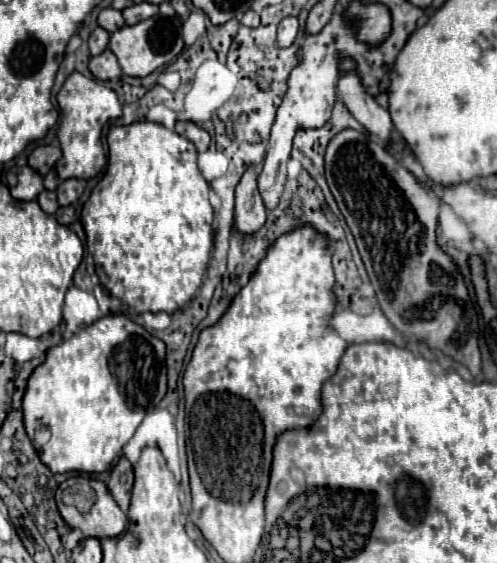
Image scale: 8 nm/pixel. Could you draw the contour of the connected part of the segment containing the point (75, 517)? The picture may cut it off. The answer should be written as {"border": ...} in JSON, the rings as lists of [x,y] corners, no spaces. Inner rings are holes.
{"border":[[[88,479],[86,481],[98,495],[98,501],[88,513],[80,513],[76,507],[68,507],[60,501],[60,493],[56,495],[58,499],[58,509],[62,519],[72,527],[82,531],[84,537],[96,537],[96,539],[106,539],[106,537],[116,537],[124,531],[126,527],[126,513],[116,505],[112,499],[110,491],[102,481]]]}

